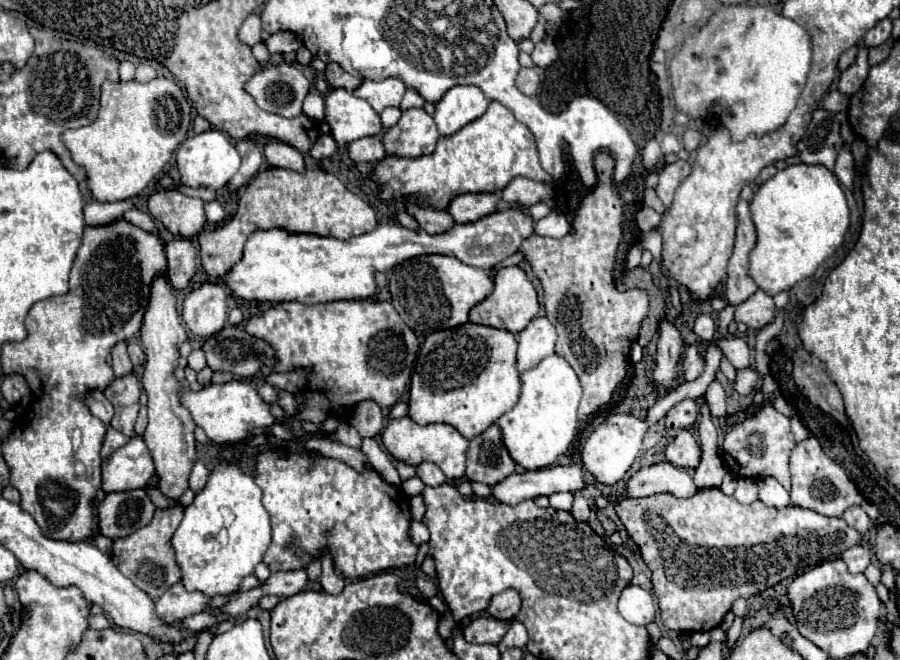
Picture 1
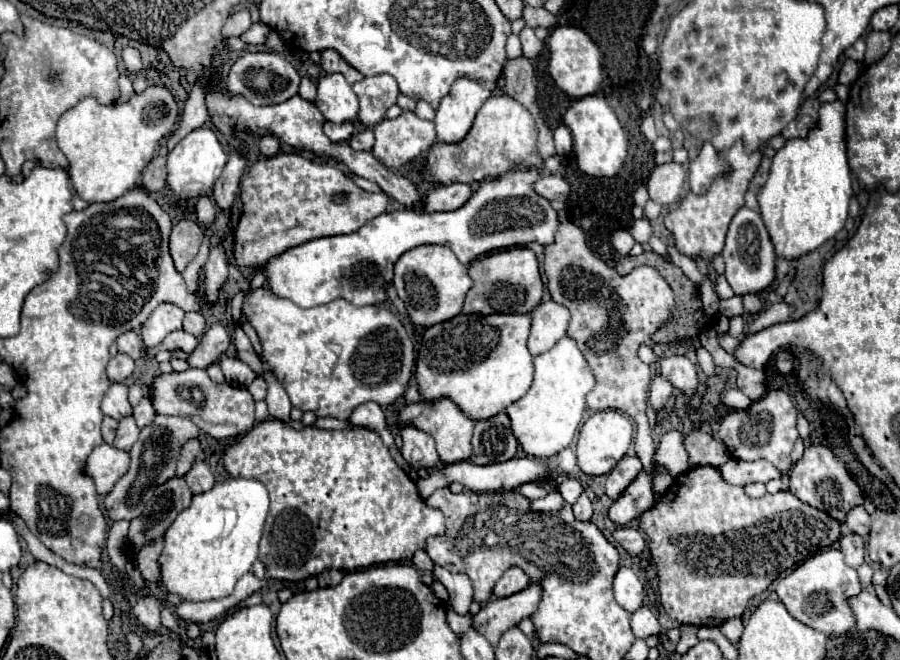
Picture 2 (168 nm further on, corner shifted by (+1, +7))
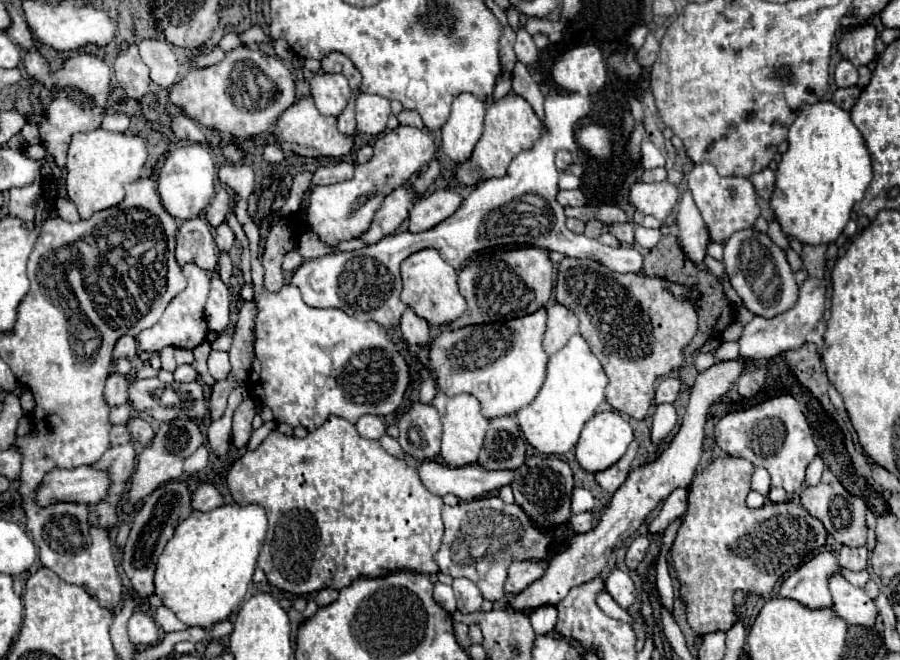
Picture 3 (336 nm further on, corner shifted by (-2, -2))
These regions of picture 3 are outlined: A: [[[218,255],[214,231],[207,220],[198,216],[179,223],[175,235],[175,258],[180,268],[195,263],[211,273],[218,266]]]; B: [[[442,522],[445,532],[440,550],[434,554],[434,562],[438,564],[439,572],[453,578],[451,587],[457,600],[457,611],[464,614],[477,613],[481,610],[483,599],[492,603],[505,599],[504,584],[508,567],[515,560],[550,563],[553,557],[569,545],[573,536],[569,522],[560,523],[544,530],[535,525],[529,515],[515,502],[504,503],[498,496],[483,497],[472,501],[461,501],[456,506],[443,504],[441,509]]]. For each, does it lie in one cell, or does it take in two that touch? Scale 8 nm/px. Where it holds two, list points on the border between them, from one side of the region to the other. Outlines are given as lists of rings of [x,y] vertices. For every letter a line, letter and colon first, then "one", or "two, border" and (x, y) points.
A: one
B: two, border (453, 578), (459, 576), (467, 577), (477, 587), (483, 598)

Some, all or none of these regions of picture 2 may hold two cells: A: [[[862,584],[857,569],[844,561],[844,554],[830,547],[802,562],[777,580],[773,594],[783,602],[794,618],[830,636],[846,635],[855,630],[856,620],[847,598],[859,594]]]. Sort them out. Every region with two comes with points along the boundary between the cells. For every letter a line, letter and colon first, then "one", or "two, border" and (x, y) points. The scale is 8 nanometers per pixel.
A: one

